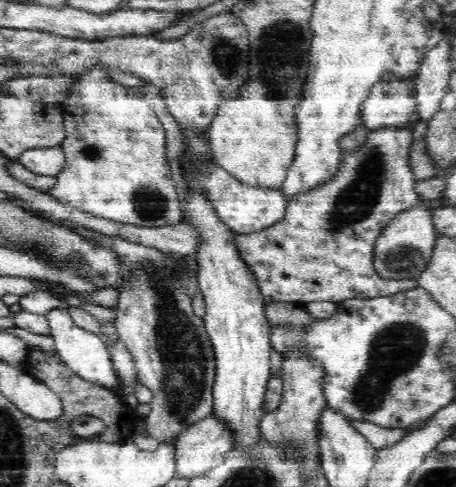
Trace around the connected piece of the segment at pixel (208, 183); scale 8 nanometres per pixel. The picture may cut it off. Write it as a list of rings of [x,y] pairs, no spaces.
[[[183,152],[179,158],[180,168],[183,170],[185,182],[189,189],[201,189],[210,200],[216,215],[235,234],[247,235],[259,233],[268,227],[272,227],[284,219],[287,212],[287,202],[282,189],[270,189],[270,187],[252,186],[240,183],[240,180],[224,170],[214,162],[193,161],[188,153]]]

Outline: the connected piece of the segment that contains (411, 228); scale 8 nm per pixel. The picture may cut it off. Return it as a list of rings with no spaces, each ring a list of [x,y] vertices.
[[[422,202],[408,210],[400,212],[388,225],[376,240],[374,248],[374,271],[376,275],[390,280],[417,280],[428,267],[437,232],[432,220],[433,205]]]

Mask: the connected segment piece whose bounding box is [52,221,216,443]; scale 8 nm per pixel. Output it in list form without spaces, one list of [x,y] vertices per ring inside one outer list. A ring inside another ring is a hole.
[[[52,221],[59,226],[70,227],[83,240],[91,244],[104,244],[112,248],[122,261],[122,265],[129,270],[123,277],[125,284],[116,289],[119,292],[116,304],[115,327],[120,341],[130,350],[134,358],[137,378],[144,386],[153,392],[151,411],[145,417],[145,432],[159,443],[166,439],[177,440],[177,436],[195,422],[210,415],[214,406],[212,396],[215,382],[215,351],[207,334],[204,320],[193,310],[192,297],[199,292],[198,265],[194,258],[179,258],[171,253],[162,253],[151,247],[132,243],[120,237],[102,235],[90,228],[68,225],[62,221]]]

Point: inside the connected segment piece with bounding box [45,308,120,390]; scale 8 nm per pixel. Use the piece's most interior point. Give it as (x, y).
(83, 351)

